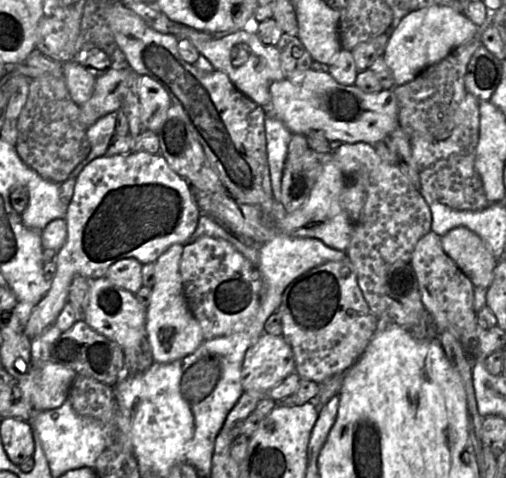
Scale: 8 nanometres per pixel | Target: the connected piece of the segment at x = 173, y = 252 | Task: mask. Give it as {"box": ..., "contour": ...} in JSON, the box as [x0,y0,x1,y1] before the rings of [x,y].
{"box":[146,244,205,363],"contour":[[[173,244],[154,262],[155,283],[146,308],[146,339],[154,362],[170,363],[193,353],[205,340],[199,322],[191,312],[184,296],[180,275],[182,244]]]}

